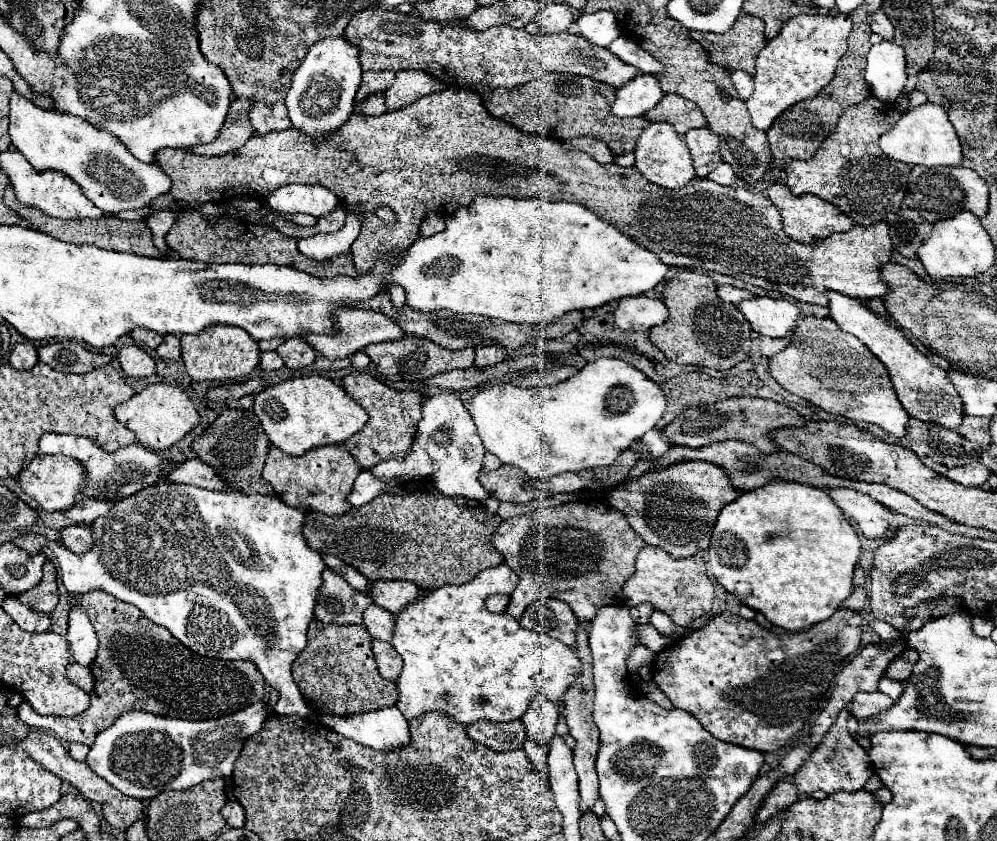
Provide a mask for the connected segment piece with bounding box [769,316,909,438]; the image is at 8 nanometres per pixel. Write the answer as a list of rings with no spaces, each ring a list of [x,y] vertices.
[[[801,318],[791,344],[771,358],[771,376],[791,394],[797,394],[829,414],[871,422],[901,438],[909,414],[895,396],[885,366],[857,338],[841,332],[831,318]]]

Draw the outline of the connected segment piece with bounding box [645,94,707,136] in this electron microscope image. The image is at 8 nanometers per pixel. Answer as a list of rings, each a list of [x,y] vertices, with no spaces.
[[[665,94],[661,98],[661,102],[657,104],[657,108],[649,110],[645,114],[645,118],[649,122],[659,122],[659,120],[669,122],[681,136],[685,132],[689,132],[691,128],[707,126],[707,120],[703,116],[703,112],[697,108],[697,104],[693,104],[691,100],[687,100],[679,94]]]

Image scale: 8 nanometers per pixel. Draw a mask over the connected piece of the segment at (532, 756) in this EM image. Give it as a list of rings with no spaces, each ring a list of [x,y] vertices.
[[[527,738],[523,745],[523,750],[529,760],[535,762],[535,764],[539,766],[539,770],[545,774],[545,760],[547,760],[548,746],[537,746],[537,744],[533,744],[533,742]]]

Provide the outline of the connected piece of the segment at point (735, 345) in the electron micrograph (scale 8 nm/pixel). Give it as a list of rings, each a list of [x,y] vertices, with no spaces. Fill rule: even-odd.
[[[683,270],[673,276],[663,290],[663,302],[669,308],[669,320],[661,326],[653,326],[649,338],[671,362],[727,370],[751,356],[749,322],[737,306],[717,296],[717,284],[707,274]]]

